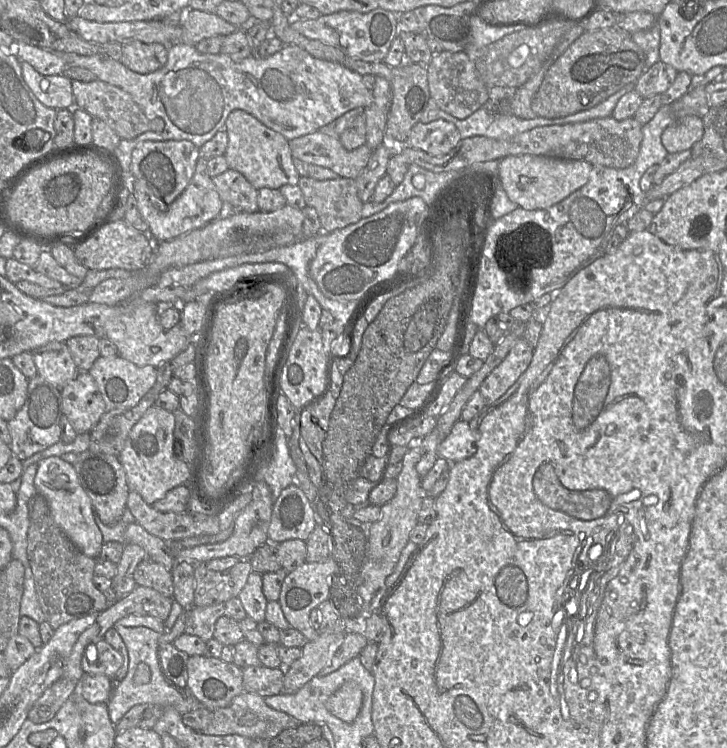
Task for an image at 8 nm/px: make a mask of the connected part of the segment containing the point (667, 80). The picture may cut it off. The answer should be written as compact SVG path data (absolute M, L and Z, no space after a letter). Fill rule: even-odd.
M659 60L641 75L634 90L643 99L663 94L673 84L677 74L678 71L673 66Z

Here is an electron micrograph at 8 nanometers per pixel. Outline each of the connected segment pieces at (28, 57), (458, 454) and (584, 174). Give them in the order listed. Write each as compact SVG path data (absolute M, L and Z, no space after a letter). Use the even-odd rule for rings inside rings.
M13 41L11 51L20 61L29 63L42 75L60 75L66 68L64 60L55 51L32 46L24 42Z
M459 419L448 436L438 445L438 456L457 463L473 456L477 451L476 440L469 422Z
M510 155L499 161L498 178L509 199L526 210L546 209L584 186L593 165L587 161L543 155Z

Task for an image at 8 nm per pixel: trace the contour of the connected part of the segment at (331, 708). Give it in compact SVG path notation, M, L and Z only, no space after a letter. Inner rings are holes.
M355 681L345 682L326 701L328 711L345 723L353 722L360 713L363 693Z

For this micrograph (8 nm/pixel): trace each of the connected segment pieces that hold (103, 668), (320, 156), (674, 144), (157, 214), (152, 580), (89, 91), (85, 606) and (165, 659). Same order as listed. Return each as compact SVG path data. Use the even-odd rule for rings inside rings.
M104 638L87 645L81 660L84 673L104 675L113 681L122 664L122 655L111 647Z
M319 131L289 140L288 144L293 158L328 168L339 177L352 179L359 175L373 153L365 144L347 151L339 137Z
M685 116L676 119L663 131L661 141L668 153L691 150L704 134L703 119L698 116Z
M199 156L194 175L185 190L172 202L166 211L154 207L144 184L134 179L133 193L137 200L138 210L147 222L149 230L157 242L169 241L190 231L200 229L216 219L222 208L222 200L212 178L207 173L207 159Z
M144 559L137 565L132 578L138 586L152 588L165 597L173 597L172 574L162 564Z
M96 79L91 82L72 80L74 105L88 112L92 118L104 121L121 139L131 140L147 131L160 132L164 128L161 118L148 119L131 95L121 88Z
M36 494L29 500L28 514L27 556L34 576L37 598L46 622L55 630L71 620L103 612L109 607L109 595L98 590L93 583L96 559L83 554L56 525L44 497Z
M173 643L160 644L158 647L158 659L164 677L178 689L187 687L187 662L190 656L178 650Z

